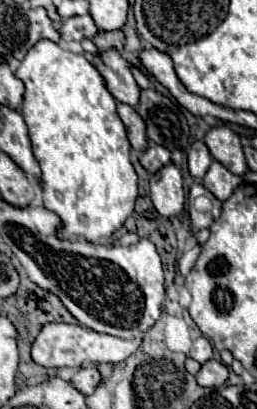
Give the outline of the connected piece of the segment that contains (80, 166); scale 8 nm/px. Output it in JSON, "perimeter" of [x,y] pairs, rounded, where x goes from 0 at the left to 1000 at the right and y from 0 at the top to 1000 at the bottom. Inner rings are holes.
{"perimeter":[[[163,98],[148,112],[109,122],[62,171],[62,186],[101,210],[78,274],[109,308],[132,386],[163,416],[156,460],[171,509],[233,528],[218,577],[233,587],[327,582],[350,592],[428,582],[521,518],[521,494],[537,479],[537,430],[506,396],[506,347],[490,337],[490,313],[475,308],[459,279],[444,279],[451,244],[412,220],[412,210],[397,210],[381,171],[350,161],[335,137],[241,122],[218,103],[195,98]]]}

